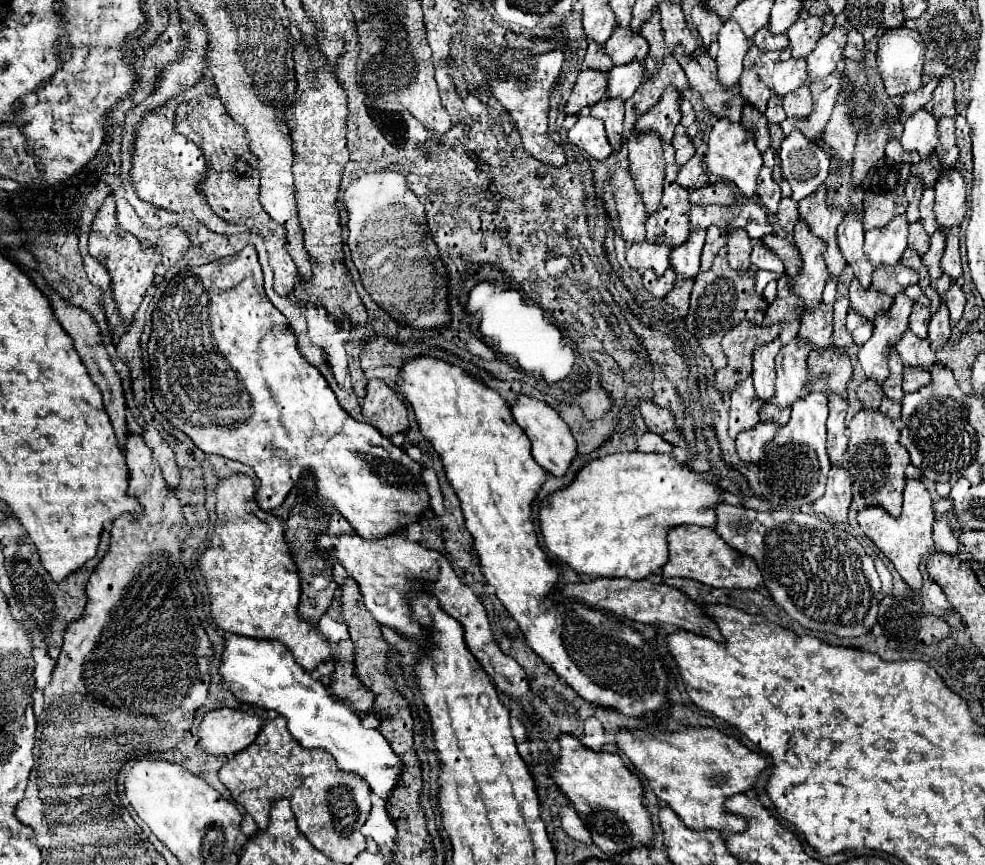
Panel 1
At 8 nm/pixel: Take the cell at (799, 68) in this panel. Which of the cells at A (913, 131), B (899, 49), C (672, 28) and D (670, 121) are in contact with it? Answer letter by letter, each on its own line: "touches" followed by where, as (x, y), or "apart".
A: apart
B: apart
C: apart
D: apart

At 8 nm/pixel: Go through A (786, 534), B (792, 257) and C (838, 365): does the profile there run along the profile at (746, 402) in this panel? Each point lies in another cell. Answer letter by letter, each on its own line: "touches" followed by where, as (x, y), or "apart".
A: apart
B: apart
C: apart

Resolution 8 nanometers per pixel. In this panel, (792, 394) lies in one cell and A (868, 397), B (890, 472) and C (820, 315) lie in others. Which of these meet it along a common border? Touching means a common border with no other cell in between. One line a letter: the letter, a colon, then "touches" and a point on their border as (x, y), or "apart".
A: apart
B: apart
C: touches (806, 340)

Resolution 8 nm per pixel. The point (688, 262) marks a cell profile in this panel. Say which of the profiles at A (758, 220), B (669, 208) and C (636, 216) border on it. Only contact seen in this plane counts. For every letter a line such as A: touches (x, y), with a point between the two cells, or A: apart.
A: touches (697, 226)
B: touches (683, 241)
C: apart

